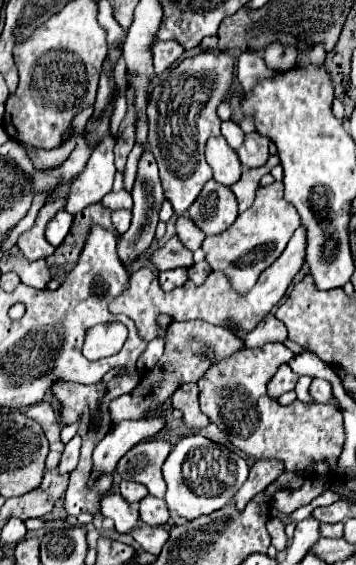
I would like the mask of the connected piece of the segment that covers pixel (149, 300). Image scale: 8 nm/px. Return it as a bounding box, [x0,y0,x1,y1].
[109,227,305,342]

